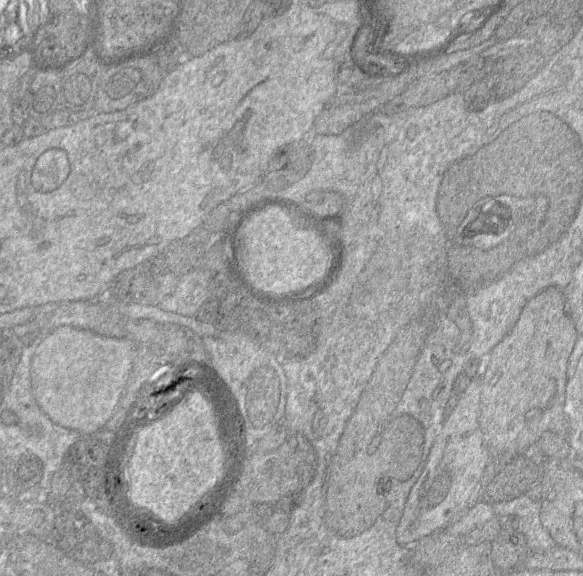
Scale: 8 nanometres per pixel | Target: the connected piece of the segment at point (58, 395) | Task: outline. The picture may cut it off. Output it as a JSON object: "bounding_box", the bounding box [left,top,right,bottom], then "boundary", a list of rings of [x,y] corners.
{"bounding_box":[31,326,143,435],"boundary":[[[60,326],[50,332],[47,332],[45,334],[45,338],[36,349],[31,363],[32,389],[38,405],[55,424],[58,424],[62,427],[76,430],[82,435],[91,435],[95,432],[100,431],[104,428],[104,426],[114,413],[114,410],[126,386],[134,362],[136,345],[143,344],[135,344],[132,340],[128,339],[127,337],[106,337],[93,333],[89,330],[78,329],[71,326]]]}

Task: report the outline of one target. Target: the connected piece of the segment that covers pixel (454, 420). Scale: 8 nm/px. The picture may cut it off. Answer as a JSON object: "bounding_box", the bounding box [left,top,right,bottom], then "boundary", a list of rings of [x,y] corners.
{"bounding_box":[396,377,491,546],"boundary":[[[482,377],[471,379],[460,395],[452,413],[444,420],[426,465],[412,486],[400,522],[396,529],[397,542],[411,546],[416,541],[445,529],[463,512],[481,500],[480,480],[491,459],[479,425]]]}

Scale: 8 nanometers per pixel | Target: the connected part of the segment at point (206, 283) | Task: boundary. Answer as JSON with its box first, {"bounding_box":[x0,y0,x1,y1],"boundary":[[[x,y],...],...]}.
{"bounding_box":[158,269,213,316],"boundary":[[[193,269],[179,276],[174,291],[158,306],[168,312],[195,316],[203,302],[210,296],[213,275],[204,269]]]}

